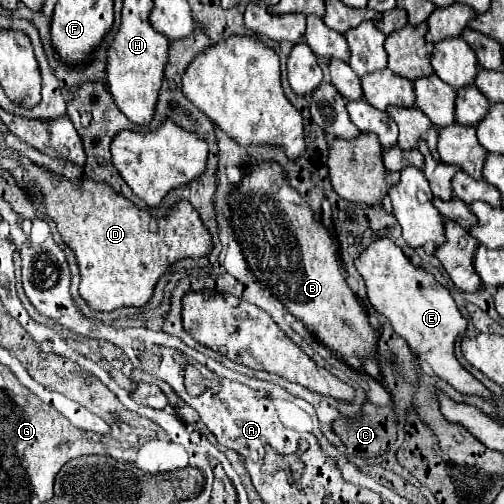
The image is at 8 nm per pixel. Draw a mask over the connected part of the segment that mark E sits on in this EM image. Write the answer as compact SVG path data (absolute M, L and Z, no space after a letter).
M379 238L371 242L357 256L355 268L365 280L367 298L373 308L391 322L393 330L399 336L409 342L411 350L421 362L427 362L439 378L447 380L461 394L479 394L483 398L491 398L491 392L471 372L467 372L453 354L455 338L465 332L467 320L459 312L449 290L437 284L433 274L413 266L403 250L395 246L389 238Z

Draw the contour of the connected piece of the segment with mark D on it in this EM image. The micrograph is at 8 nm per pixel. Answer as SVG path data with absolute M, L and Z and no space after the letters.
M29 158L1 160L17 182L27 184L33 194L43 196L47 214L55 220L63 242L75 252L81 268L79 294L93 310L111 312L121 306L143 306L153 296L161 274L181 258L201 258L213 248L209 230L203 226L195 208L181 200L165 218L153 216L115 192L105 182L79 178L75 184L65 176L37 166Z

